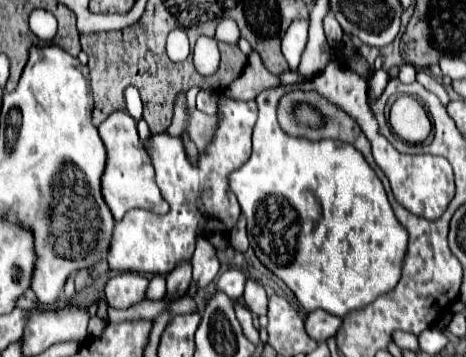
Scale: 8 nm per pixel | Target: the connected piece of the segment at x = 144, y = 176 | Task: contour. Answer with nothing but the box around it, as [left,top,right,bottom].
[99,111,169,221]

